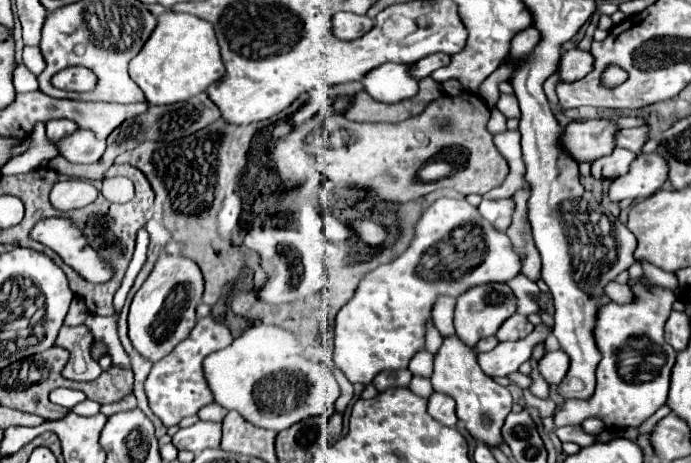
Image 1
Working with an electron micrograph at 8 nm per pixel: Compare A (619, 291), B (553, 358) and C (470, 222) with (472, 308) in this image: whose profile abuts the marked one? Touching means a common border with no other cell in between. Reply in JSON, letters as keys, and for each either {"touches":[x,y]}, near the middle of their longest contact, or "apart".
{"A":"apart","B":"apart","C":{"touches":[481,283]}}

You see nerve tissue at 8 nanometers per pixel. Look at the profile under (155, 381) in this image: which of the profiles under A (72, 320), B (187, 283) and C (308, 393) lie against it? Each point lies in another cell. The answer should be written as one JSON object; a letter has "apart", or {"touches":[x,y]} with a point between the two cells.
{"A":"apart","B":{"touches":[178,342]},"C":{"touches":[203,369]}}

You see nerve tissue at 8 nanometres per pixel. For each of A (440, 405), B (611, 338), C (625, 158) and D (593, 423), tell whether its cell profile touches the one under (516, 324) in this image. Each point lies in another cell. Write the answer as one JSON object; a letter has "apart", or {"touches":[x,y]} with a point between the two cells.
{"A":"apart","B":"apart","C":"apart","D":"apart"}

